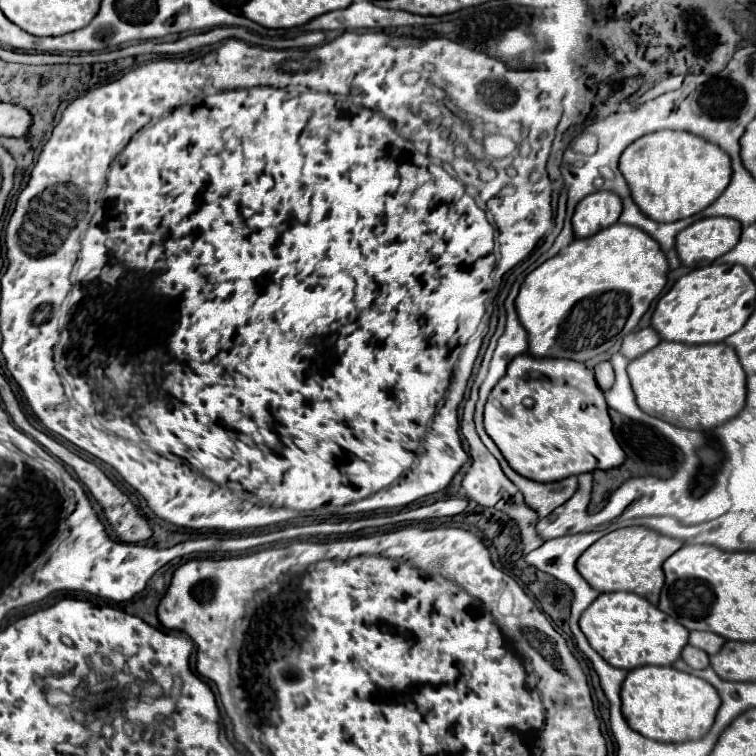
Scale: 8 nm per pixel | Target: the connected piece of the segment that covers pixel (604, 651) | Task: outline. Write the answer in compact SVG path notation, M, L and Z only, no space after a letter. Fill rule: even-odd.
M633 592L599 594L597 600L579 618L579 626L599 656L611 666L623 670L649 664L671 666L675 660L679 660L683 648L689 642L689 630Z

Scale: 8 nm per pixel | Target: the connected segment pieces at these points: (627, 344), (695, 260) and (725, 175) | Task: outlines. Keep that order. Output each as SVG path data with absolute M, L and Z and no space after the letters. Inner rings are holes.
M641 328L637 332L631 332L629 336L625 336L623 346L621 346L621 354L629 360L645 354L647 350L651 350L653 346L657 346L661 342L659 334L653 328Z
M711 216L693 222L677 236L677 254L685 266L711 264L727 254L741 236L741 224L733 218Z
M661 130L645 134L625 148L619 160L631 196L641 212L657 222L675 222L713 204L731 182L731 160L715 144L689 132Z

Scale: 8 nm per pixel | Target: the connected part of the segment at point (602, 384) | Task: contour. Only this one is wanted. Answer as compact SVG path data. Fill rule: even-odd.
M609 360L599 362L599 364L595 366L595 370L593 370L593 372L595 372L595 380L597 380L597 384L599 384L599 388L601 388L601 390L611 388L615 374L613 374L613 366L611 366L611 362L609 362Z

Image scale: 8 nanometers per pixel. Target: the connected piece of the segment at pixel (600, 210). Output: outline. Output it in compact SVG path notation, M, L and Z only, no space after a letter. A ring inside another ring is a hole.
M597 190L581 200L573 214L573 232L575 238L593 236L597 230L603 230L615 224L621 216L621 198L615 192Z

